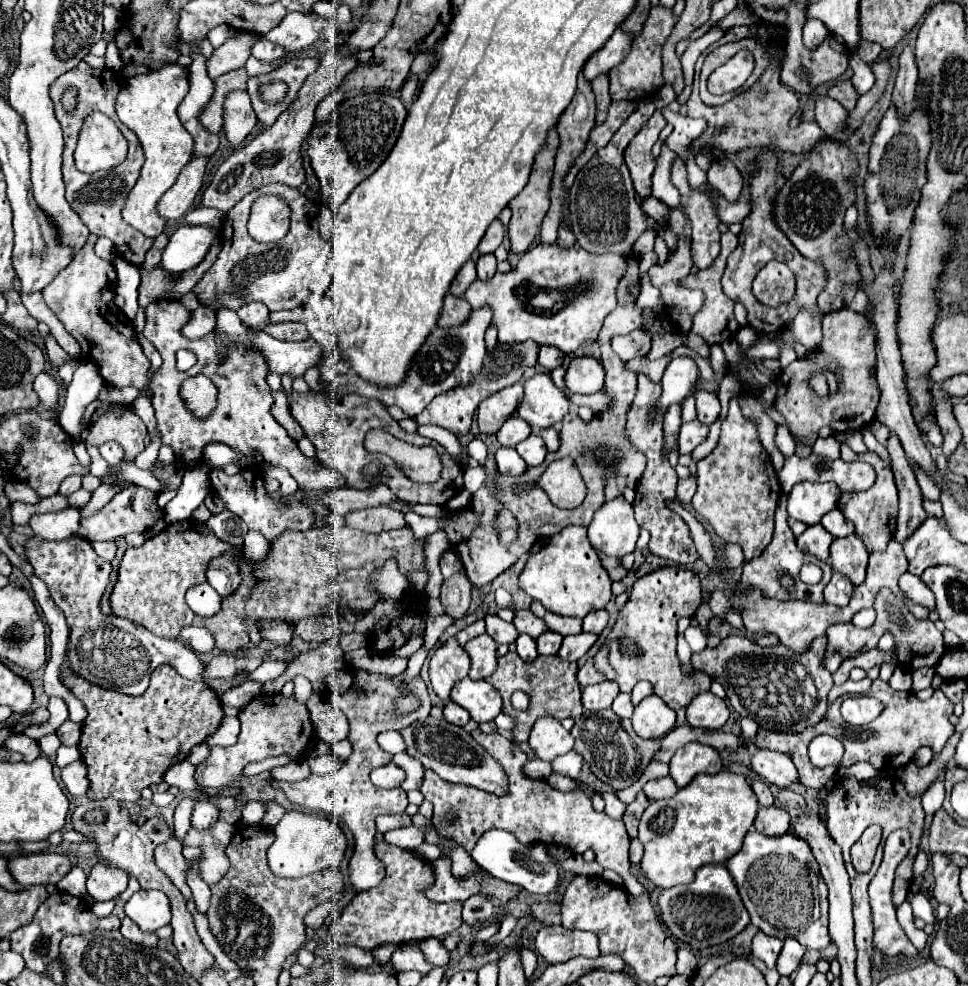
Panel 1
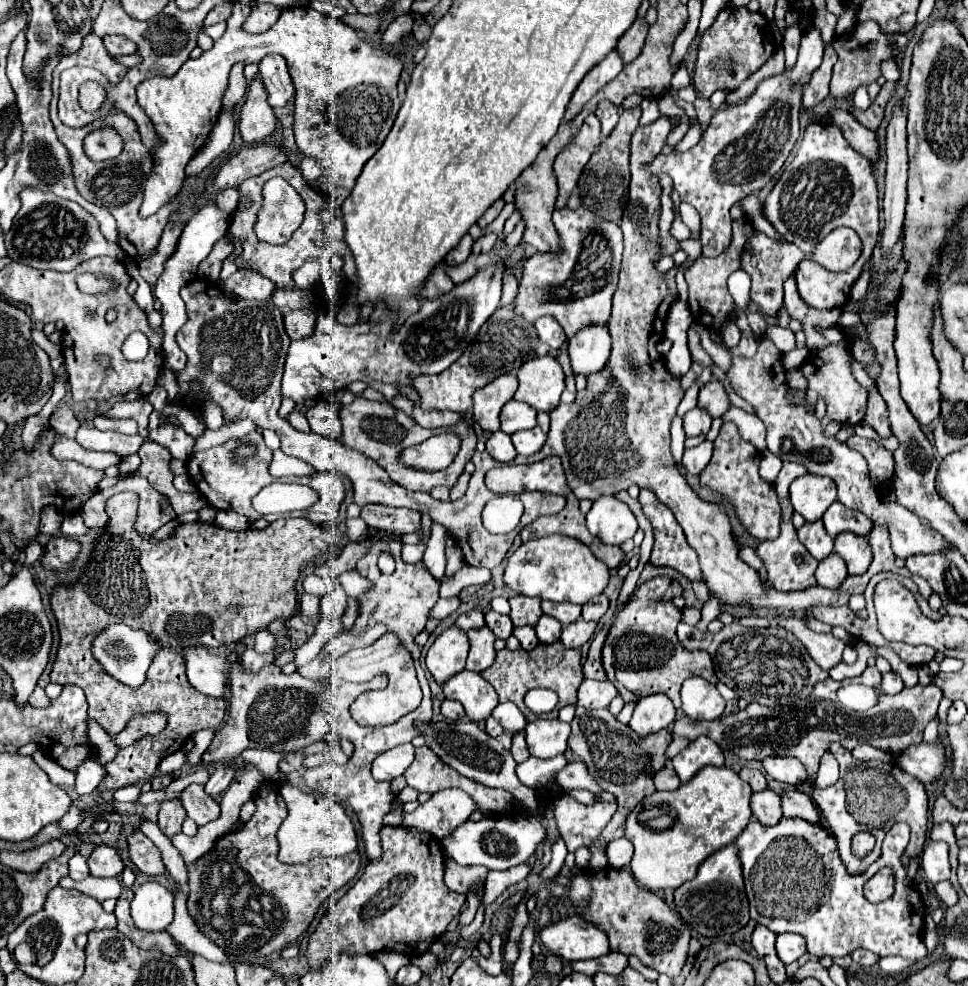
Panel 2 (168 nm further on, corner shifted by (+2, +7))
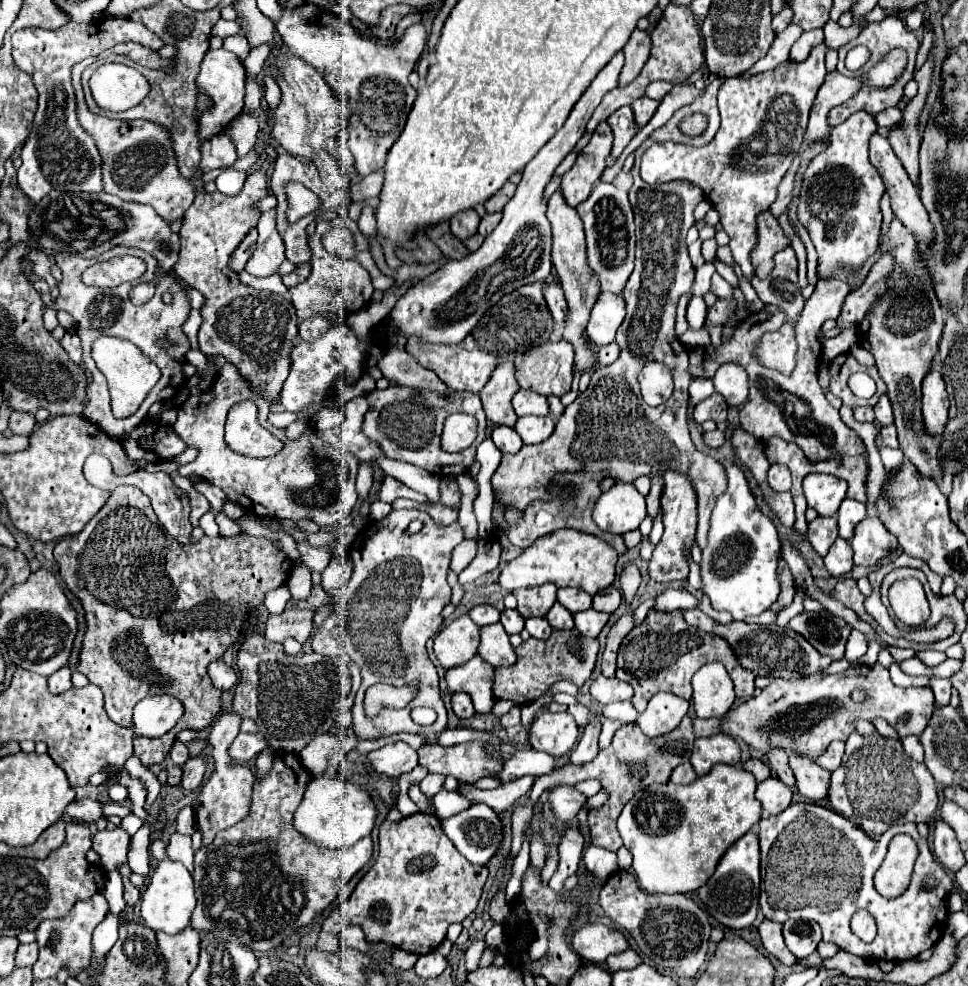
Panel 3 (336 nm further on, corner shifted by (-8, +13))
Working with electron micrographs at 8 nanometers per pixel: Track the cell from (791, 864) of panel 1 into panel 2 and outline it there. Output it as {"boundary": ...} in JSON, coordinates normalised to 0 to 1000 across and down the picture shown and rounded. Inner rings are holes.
{"boundary":[[[812,829],[800,839],[787,839],[783,833],[775,833],[769,845],[760,851],[775,930],[802,948],[829,948],[835,958],[835,967],[843,971],[872,971],[890,960],[903,965],[907,971],[930,969],[934,973],[948,975],[957,971],[959,962],[952,954],[955,916],[930,875],[938,851],[940,839],[936,835],[924,835],[915,845],[909,871],[901,875],[895,885],[880,889],[866,869],[864,851],[851,839]],[[911,879],[919,879],[924,883],[924,912],[899,916],[893,912],[890,900]]]}

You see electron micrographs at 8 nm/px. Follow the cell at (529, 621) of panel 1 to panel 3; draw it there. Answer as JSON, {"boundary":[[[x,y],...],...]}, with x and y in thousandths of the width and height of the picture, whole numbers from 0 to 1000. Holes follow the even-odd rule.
{"boundary":[[[564,591],[558,595],[543,595],[531,599],[535,608],[535,620],[541,628],[545,626],[564,626],[568,616],[574,612],[574,593]]]}

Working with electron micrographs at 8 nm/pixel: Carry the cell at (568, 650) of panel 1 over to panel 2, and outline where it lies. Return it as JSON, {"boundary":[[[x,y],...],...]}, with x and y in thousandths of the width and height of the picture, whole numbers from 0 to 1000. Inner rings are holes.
{"boundary":[[[597,628],[595,632],[589,632],[587,636],[581,638],[579,650],[581,650],[587,658],[601,656],[601,654],[612,646],[614,638],[616,638],[616,630],[603,630],[603,628]]]}

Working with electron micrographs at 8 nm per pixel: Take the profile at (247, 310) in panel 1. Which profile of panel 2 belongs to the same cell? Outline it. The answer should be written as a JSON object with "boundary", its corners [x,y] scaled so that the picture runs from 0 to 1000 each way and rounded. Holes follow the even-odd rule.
{"boundary":[[[250,273],[250,275],[244,275],[242,279],[238,279],[231,285],[229,293],[248,303],[275,305],[275,303],[279,303],[279,299],[283,295],[283,287],[260,273]]]}

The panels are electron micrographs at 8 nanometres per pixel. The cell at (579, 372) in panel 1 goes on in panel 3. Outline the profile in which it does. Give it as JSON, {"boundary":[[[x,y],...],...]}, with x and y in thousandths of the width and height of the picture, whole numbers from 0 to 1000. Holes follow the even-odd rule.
{"boundary":[[[620,297],[605,332],[607,344],[616,352],[628,350],[630,346],[634,346],[636,336],[645,326],[645,319],[647,319],[647,307],[643,299]]]}

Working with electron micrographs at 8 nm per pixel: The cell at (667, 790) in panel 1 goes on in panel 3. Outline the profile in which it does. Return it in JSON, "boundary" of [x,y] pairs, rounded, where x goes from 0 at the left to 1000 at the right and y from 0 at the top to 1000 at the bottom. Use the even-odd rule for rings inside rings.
{"boundary":[[[705,774],[705,776],[700,776],[700,778],[694,782],[692,792],[698,794],[698,796],[711,796],[711,794],[715,794],[719,788],[721,788],[721,786],[717,784],[715,776],[713,776],[713,774]]]}

